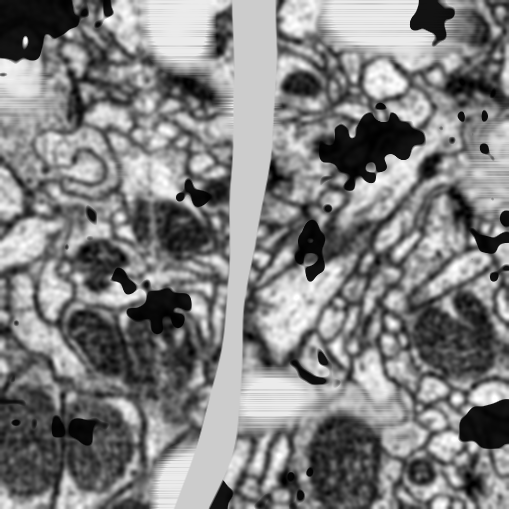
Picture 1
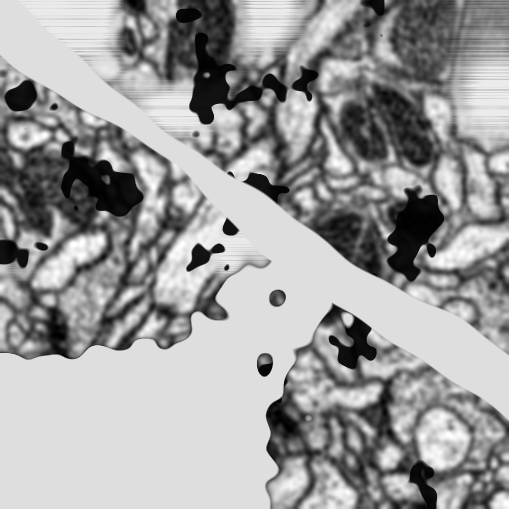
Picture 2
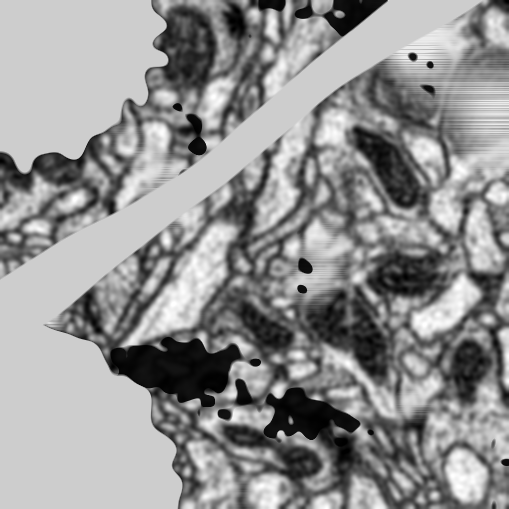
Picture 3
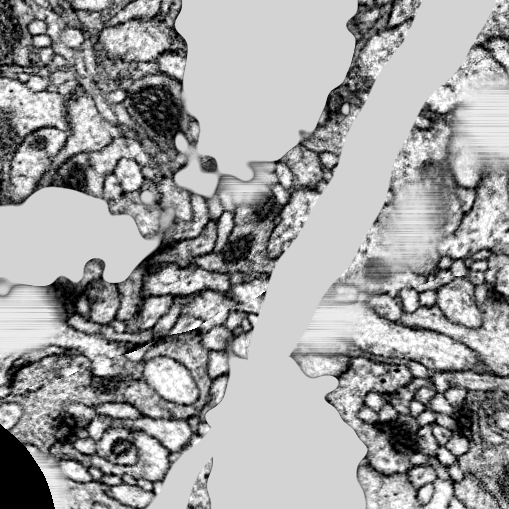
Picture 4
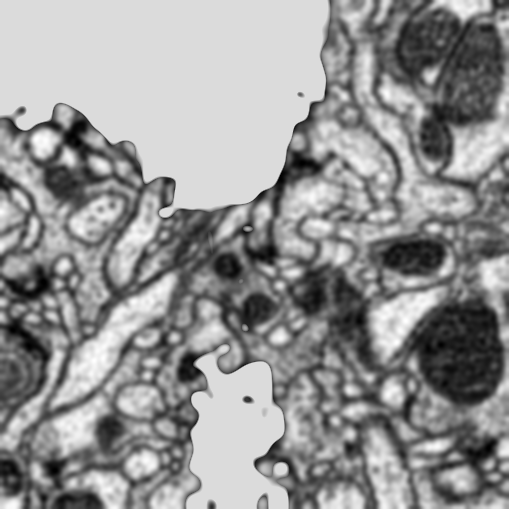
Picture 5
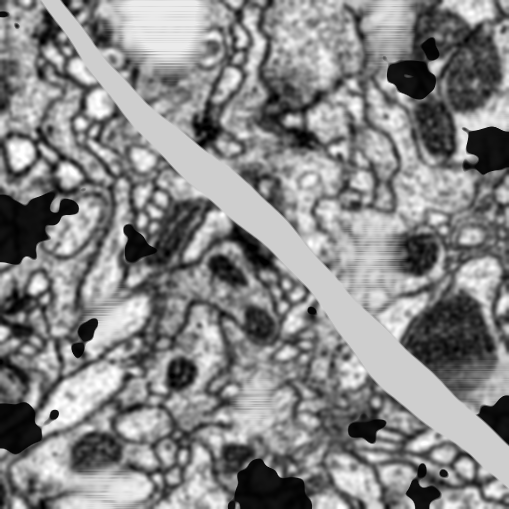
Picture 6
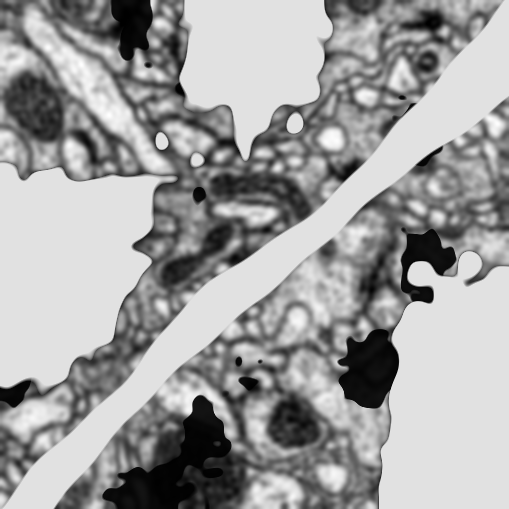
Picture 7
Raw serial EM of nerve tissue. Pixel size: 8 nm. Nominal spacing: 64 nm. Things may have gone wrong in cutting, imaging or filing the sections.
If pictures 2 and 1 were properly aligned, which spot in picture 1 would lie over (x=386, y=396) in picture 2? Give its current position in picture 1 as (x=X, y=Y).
(x=76, y=109)

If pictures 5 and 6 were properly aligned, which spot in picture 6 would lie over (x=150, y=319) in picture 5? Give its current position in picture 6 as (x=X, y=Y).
(x=137, y=325)

